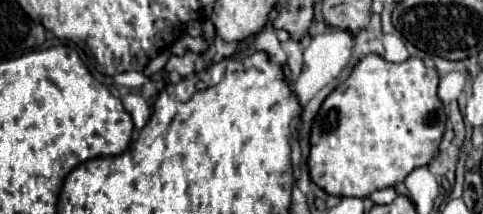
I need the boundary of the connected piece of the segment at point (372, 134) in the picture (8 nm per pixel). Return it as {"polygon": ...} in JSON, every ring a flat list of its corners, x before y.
{"polygon":[[367,54,351,70,349,78,325,98,313,120,309,134,311,152,307,160,311,182,331,196,367,198,375,190,401,184,417,166,427,166,445,132,445,112,441,100,437,98,437,84,437,72,429,70,419,58,393,64,377,54]]}

